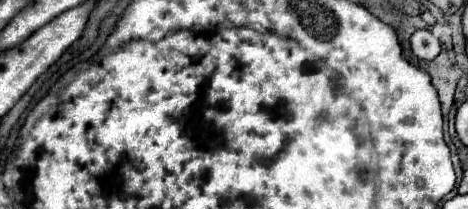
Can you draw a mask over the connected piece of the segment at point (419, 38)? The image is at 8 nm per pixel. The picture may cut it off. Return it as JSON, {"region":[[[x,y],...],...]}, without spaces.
{"region":[[[416,30],[410,38],[410,46],[414,56],[418,56],[420,60],[434,60],[440,54],[440,42],[432,38],[428,30]]]}

